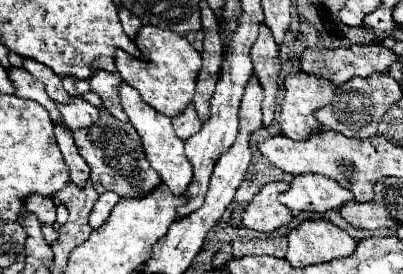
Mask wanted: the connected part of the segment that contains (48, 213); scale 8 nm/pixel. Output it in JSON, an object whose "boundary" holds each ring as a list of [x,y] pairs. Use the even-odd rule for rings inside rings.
{"boundary":[[[34,193],[34,197],[28,197],[28,201],[24,205],[28,211],[36,213],[40,223],[52,225],[56,221],[56,205],[50,197],[40,197],[38,193]]]}

